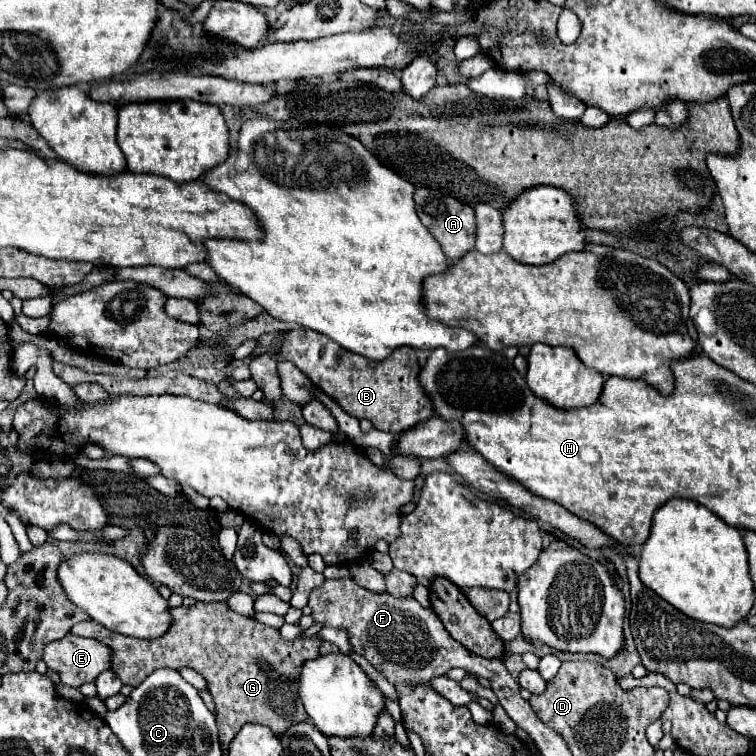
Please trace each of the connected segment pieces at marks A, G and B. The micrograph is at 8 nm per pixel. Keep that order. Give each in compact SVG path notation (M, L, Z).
M417 188L415 204L417 204L417 214L419 214L421 222L431 230L431 234L437 238L445 256L451 262L457 262L461 256L465 256L469 250L475 248L477 220L475 220L475 212L471 206L457 202L455 198L451 198L447 194L441 194L441 192L435 194L435 190L431 190L431 188Z
M195 602L193 606L179 606L171 610L173 614L173 626L169 628L167 634L163 634L157 640L139 640L139 638L129 638L117 632L111 632L103 626L99 626L97 622L89 620L89 622L77 622L71 632L77 636L85 636L85 638L95 638L97 642L105 644L111 648L111 670L121 678L123 684L129 686L139 686L153 670L165 666L165 668L193 668L195 672L199 672L207 684L209 684L209 692L213 696L213 702L217 706L217 726L219 726L219 738L221 738L221 746L227 748L231 738L243 728L243 724L247 722L257 722L257 724L265 724L271 730L275 730L277 736L285 734L291 726L299 724L299 722L309 722L309 716L301 704L299 698L299 672L303 662L313 660L319 656L319 646L321 646L321 638L319 636L311 636L311 638L297 638L297 640L285 640L277 628L265 626L261 622L257 622L255 618L249 616L241 616L237 612L233 612L229 608L227 602Z
M307 328L291 330L277 354L263 354L251 362L251 378L271 400L277 400L281 396L277 374L279 360L293 362L311 382L315 380L319 384L319 390L335 398L345 408L347 414L359 420L361 418L371 420L371 424L377 430L401 434L409 428L415 428L419 422L429 420L435 414L431 398L419 384L421 366L417 362L417 354L413 348L397 348L387 360L373 362L367 360L365 356L341 348L325 334Z

